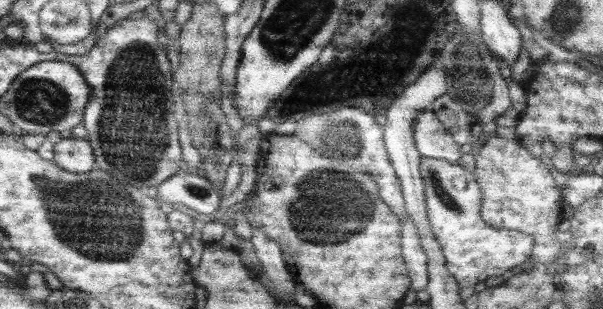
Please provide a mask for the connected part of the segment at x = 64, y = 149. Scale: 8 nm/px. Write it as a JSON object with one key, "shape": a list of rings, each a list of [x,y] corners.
{"shape":[[[62,138],[54,145],[53,163],[68,173],[88,173],[94,167],[94,150],[85,138]]]}

